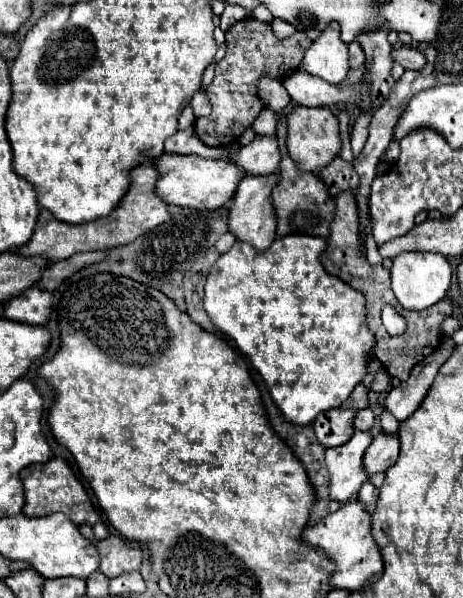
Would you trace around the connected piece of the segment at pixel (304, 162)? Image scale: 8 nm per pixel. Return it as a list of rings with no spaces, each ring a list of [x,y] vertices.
[[[294,107],[294,111],[286,115],[286,119],[288,119],[288,137],[286,137],[288,155],[302,171],[318,173],[332,159],[340,155],[342,141],[340,141],[338,119],[328,107]]]

